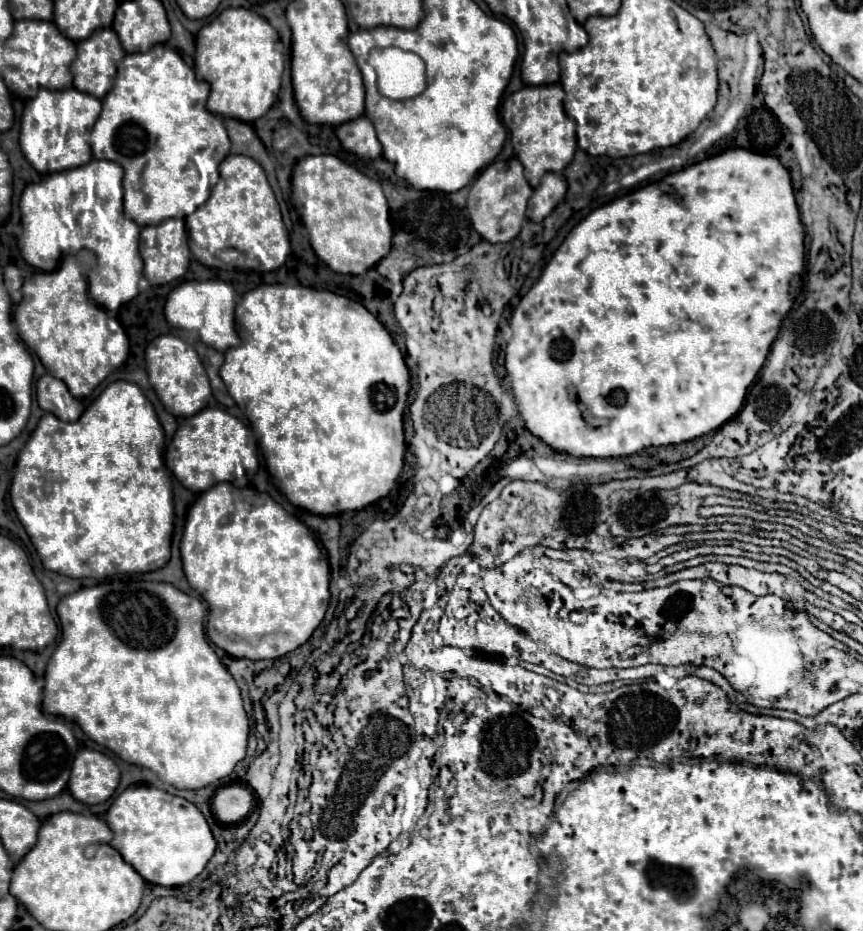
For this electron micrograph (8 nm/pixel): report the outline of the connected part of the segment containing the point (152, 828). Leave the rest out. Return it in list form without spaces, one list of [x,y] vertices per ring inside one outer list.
[[[152,785],[126,787],[110,805],[106,823],[114,831],[112,847],[154,885],[178,887],[190,883],[202,873],[216,851],[216,839],[202,811],[194,803]]]

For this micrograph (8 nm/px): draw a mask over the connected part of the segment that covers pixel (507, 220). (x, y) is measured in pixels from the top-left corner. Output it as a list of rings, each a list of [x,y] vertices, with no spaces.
[[[512,157],[508,161],[490,163],[472,183],[468,195],[468,213],[474,229],[490,243],[508,243],[520,233],[526,205],[532,195],[532,187],[524,177],[522,163]]]

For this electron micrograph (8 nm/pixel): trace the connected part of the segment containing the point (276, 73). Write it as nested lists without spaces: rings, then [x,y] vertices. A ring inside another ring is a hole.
[[[228,7],[196,35],[196,75],[210,83],[206,109],[246,123],[262,117],[276,101],[285,68],[285,47],[278,31],[258,13]]]

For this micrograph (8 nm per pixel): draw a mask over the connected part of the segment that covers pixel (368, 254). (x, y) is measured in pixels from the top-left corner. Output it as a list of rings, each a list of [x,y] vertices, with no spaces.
[[[306,155],[296,163],[291,183],[291,202],[310,233],[310,243],[316,255],[330,269],[336,273],[358,273],[358,263],[370,269],[388,255],[394,231],[388,219],[388,201],[376,179],[360,173],[356,167],[344,163],[336,155]]]

